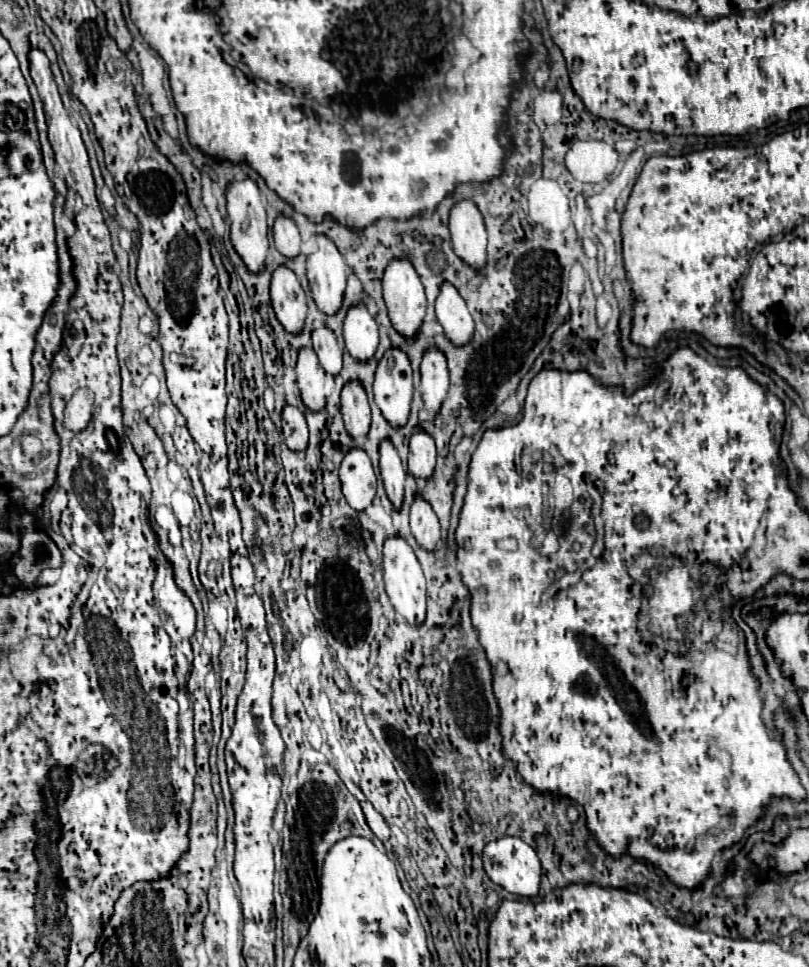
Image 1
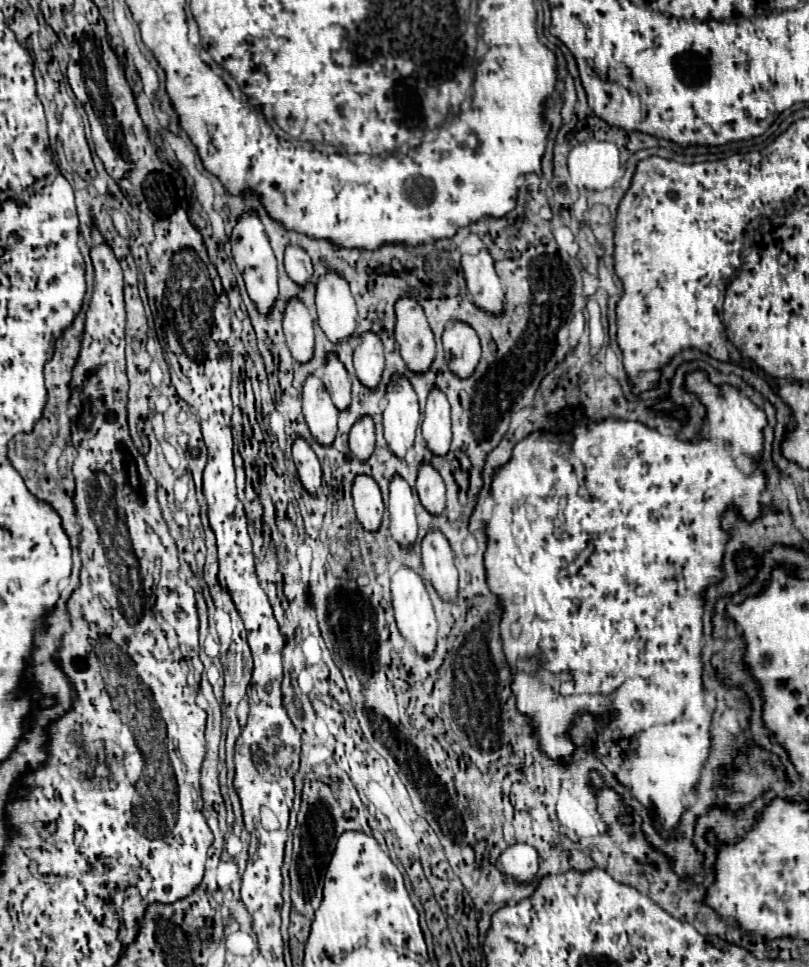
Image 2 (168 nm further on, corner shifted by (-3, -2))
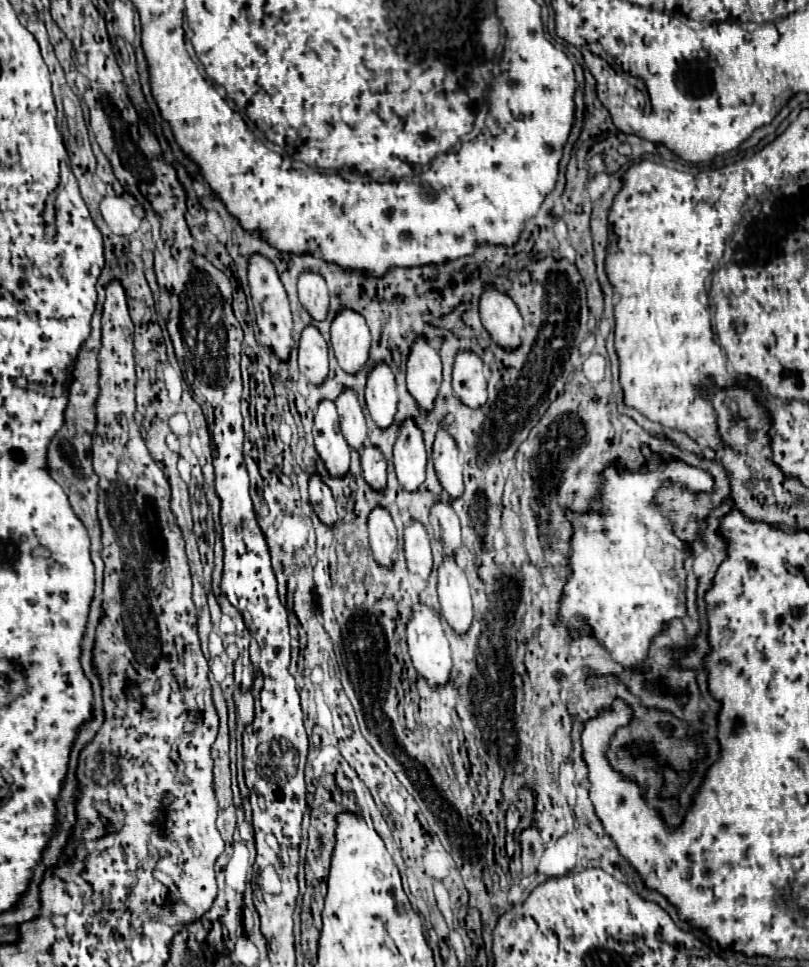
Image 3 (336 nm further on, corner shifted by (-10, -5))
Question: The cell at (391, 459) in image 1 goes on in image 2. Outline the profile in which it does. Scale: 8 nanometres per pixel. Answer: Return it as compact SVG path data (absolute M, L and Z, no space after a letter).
M394 476L390 484L390 532L402 548L412 548L418 538L418 524L414 514L414 498L408 484Z

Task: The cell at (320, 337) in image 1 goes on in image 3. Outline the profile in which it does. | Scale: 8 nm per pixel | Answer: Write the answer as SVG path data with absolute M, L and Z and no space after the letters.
M345 389L337 399L335 399L335 405L337 405L337 413L339 413L339 419L341 419L341 431L343 431L343 437L347 439L347 443L361 451L367 443L367 427L365 427L365 417L363 417L363 409L357 401L357 395L355 391L351 389Z

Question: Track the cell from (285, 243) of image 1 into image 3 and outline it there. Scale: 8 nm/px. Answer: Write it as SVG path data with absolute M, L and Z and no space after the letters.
M303 271L297 287L299 287L299 301L311 313L311 317L317 321L325 319L327 305L329 305L325 279L315 271Z

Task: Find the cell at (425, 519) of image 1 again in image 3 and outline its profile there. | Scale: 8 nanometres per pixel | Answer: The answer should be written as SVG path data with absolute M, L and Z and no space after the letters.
M445 555L437 569L437 591L443 617L457 633L465 633L473 619L473 605L467 575L453 555Z

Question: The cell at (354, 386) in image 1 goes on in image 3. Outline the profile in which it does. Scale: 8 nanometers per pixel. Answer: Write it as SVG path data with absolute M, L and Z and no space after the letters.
M367 443L367 447L363 447L363 451L361 451L361 469L363 469L365 481L373 489L383 489L385 487L387 461L381 455L381 451L371 443Z

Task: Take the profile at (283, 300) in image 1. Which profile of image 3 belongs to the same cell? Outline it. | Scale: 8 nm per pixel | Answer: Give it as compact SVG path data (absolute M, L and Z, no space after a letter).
M307 325L299 337L299 371L309 383L323 383L329 371L327 343L315 325Z

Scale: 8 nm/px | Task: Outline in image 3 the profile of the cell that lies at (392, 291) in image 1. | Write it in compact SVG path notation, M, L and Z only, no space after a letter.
M417 337L411 345L407 359L407 389L423 411L433 407L441 385L441 357L427 343L425 337Z

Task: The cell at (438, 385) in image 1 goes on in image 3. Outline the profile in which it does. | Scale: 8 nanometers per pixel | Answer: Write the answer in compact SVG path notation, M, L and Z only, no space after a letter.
M439 429L435 435L433 461L443 489L449 493L451 499L459 497L463 493L463 465L459 459L459 447L455 439L451 439L447 429Z

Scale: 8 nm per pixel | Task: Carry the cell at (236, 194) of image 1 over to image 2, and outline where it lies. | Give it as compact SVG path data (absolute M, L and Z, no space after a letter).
M244 214L234 232L232 232L232 256L234 256L234 262L246 282L246 292L250 296L250 300L256 304L258 312L262 314L268 314L276 302L276 296L278 296L278 272L276 272L276 258L274 258L274 252L268 244L268 236L264 232L264 226L260 224L258 216L256 214Z

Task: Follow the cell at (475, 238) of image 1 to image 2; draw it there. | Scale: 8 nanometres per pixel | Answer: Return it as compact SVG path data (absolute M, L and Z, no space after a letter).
M482 250L476 256L462 256L462 270L474 304L488 314L494 314L494 316L502 314L504 290L494 270L492 256L486 250Z

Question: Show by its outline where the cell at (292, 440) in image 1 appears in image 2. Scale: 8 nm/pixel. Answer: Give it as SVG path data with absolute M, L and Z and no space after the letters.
M296 438L294 440L294 446L292 446L292 460L298 468L298 478L304 486L304 490L310 494L310 496L316 496L320 484L322 484L322 470L320 470L320 462L316 458L316 454L312 452L310 444L302 438Z

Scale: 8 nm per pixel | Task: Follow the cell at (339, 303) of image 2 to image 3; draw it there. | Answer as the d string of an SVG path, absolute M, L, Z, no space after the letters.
M349 307L339 309L331 323L331 345L339 365L347 373L357 373L365 365L371 345L369 327L363 315Z

